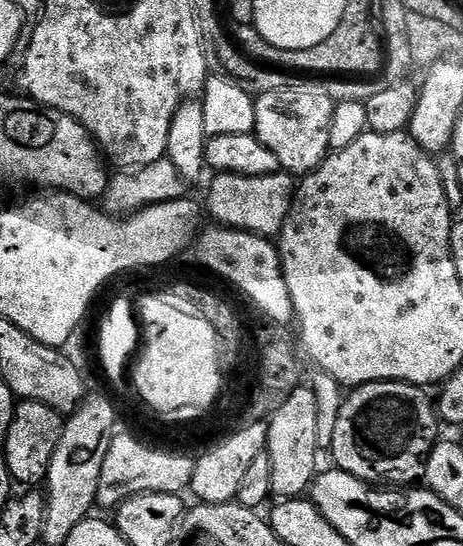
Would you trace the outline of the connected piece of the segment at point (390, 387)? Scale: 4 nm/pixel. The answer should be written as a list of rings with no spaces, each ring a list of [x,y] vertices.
[[[368,382],[362,386],[350,389],[347,397],[342,401],[341,411],[339,412],[339,424],[335,424],[335,440],[333,441],[333,448],[331,457],[334,458],[336,469],[347,472],[356,478],[362,478],[363,481],[370,484],[380,484],[385,488],[409,488],[414,484],[422,481],[425,472],[425,460],[433,451],[433,447],[439,441],[437,435],[437,426],[439,427],[439,415],[434,399],[428,398],[426,391],[419,386],[412,386],[409,382]]]

